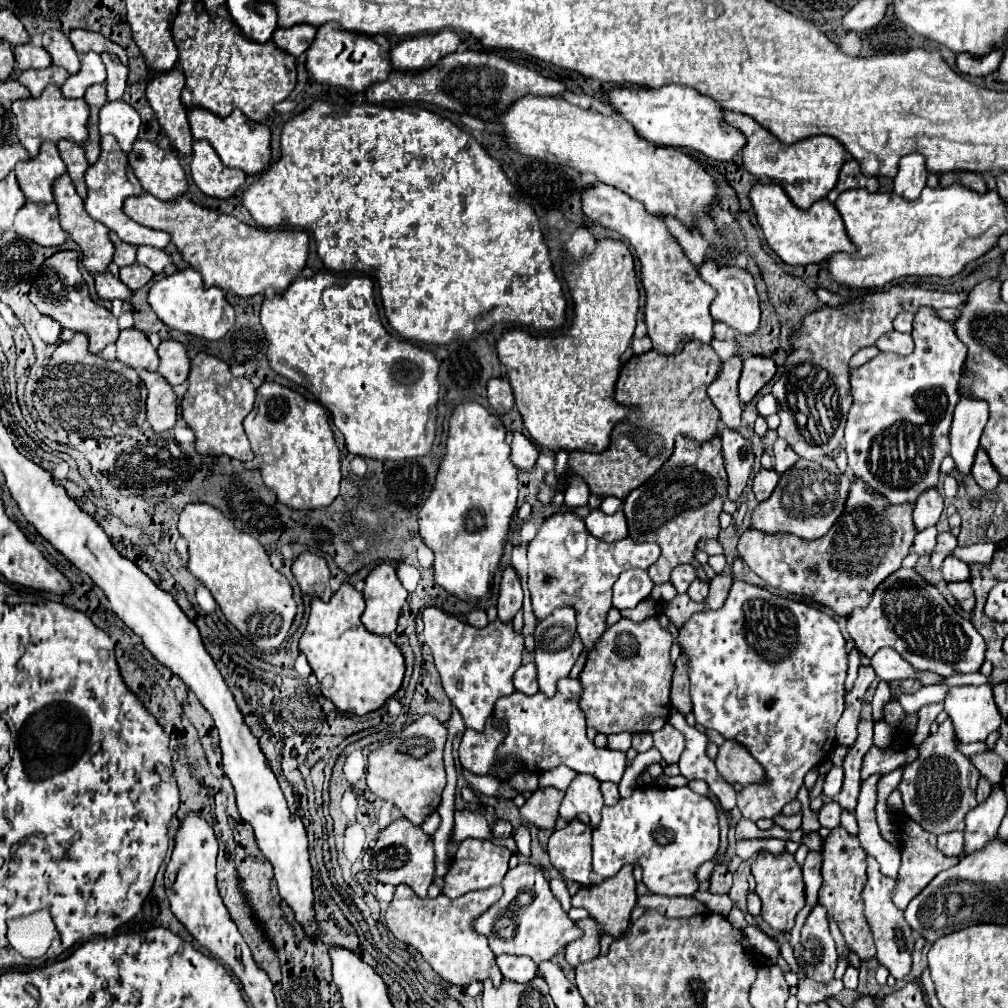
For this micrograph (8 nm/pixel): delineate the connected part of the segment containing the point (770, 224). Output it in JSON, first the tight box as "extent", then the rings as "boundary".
{"extent":[750,182,854,264],"boundary":[[[756,182],[750,188],[750,202],[756,214],[756,220],[764,232],[768,246],[786,262],[786,264],[812,264],[824,262],[826,256],[834,252],[854,252],[854,244],[848,240],[842,218],[832,202],[826,198],[814,202],[808,210],[802,210],[792,204],[780,184],[760,184]]]}

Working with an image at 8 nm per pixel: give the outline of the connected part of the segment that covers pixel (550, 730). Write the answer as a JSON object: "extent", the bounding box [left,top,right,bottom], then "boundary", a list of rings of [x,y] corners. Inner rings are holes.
{"extent":[490,678,626,782],"boundary":[[[564,678],[558,682],[558,690],[552,698],[546,698],[540,692],[534,696],[514,692],[510,696],[498,698],[494,706],[494,724],[500,726],[506,722],[508,734],[504,742],[498,746],[498,762],[492,766],[490,776],[498,776],[504,758],[516,756],[528,772],[546,772],[560,764],[566,764],[568,768],[574,768],[578,774],[592,774],[600,782],[620,782],[626,768],[626,754],[612,752],[608,748],[596,748],[594,742],[586,738],[584,712],[578,708],[580,694],[580,682]]]}

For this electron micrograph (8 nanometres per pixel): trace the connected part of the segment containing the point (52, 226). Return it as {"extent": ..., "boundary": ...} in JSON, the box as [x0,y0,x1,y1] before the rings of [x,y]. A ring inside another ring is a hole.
{"extent":[14,202,68,246],"boundary":[[[26,202],[16,214],[14,230],[40,246],[62,246],[68,234],[58,222],[56,204],[32,204]]]}

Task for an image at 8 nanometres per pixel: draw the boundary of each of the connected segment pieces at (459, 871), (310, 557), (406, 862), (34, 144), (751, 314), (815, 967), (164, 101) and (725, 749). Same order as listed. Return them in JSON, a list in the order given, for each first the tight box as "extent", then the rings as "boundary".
[{"extent":[444,840,512,898],"boundary":[[[464,840],[450,864],[448,874],[444,876],[444,880],[446,880],[444,894],[448,898],[458,898],[472,890],[482,890],[482,888],[492,888],[492,886],[502,884],[502,878],[508,872],[510,856],[512,856],[512,852],[506,846],[494,844],[490,840]]]},{"extent":[292,552,332,602],"boundary":[[[302,552],[292,564],[292,572],[304,594],[320,598],[324,602],[330,600],[332,596],[330,568],[322,556],[312,552]]]},{"extent":[362,818,434,898],"boundary":[[[400,818],[400,820],[392,822],[392,824],[388,824],[380,832],[374,848],[368,848],[364,852],[362,864],[364,864],[364,870],[372,878],[374,878],[374,872],[376,872],[374,880],[384,882],[384,884],[392,884],[392,886],[406,884],[406,886],[410,886],[416,892],[418,898],[426,898],[426,890],[428,890],[428,886],[434,880],[432,838],[428,834],[424,834],[420,826],[414,826],[408,820]]]},{"extent":[12,84,88,158],"boundary":[[[54,84],[46,86],[46,90],[38,98],[18,100],[12,104],[12,112],[18,120],[18,140],[28,150],[30,158],[34,158],[40,150],[40,144],[50,140],[58,144],[60,140],[72,140],[76,144],[84,144],[88,140],[88,104],[84,100],[66,100],[60,92],[60,88],[54,88]]]},{"extent":[698,262,760,334],"boundary":[[[704,262],[698,268],[698,272],[700,272],[702,280],[708,282],[718,292],[718,296],[714,298],[714,302],[710,306],[712,318],[716,322],[728,324],[730,328],[734,328],[742,334],[754,334],[760,326],[760,306],[758,306],[758,294],[756,294],[752,276],[746,270],[732,268],[732,266],[718,266],[714,262]]]},{"extent":[794,904,838,984],"boundary":[[[816,904],[810,910],[802,926],[800,944],[794,948],[794,956],[810,980],[828,984],[834,978],[838,954],[828,930],[826,908],[822,904]]]},{"extent":[146,66,192,156],"boundary":[[[176,66],[170,72],[154,74],[150,72],[150,84],[146,88],[146,98],[156,112],[156,118],[168,136],[172,148],[184,156],[192,156],[192,132],[188,126],[186,110],[180,102],[180,90],[184,86],[182,70]]]},{"extent":[716,740,762,784],"boundary":[[[724,740],[716,756],[718,772],[732,784],[754,784],[762,780],[762,766],[750,756],[750,752],[736,740]]]}]

